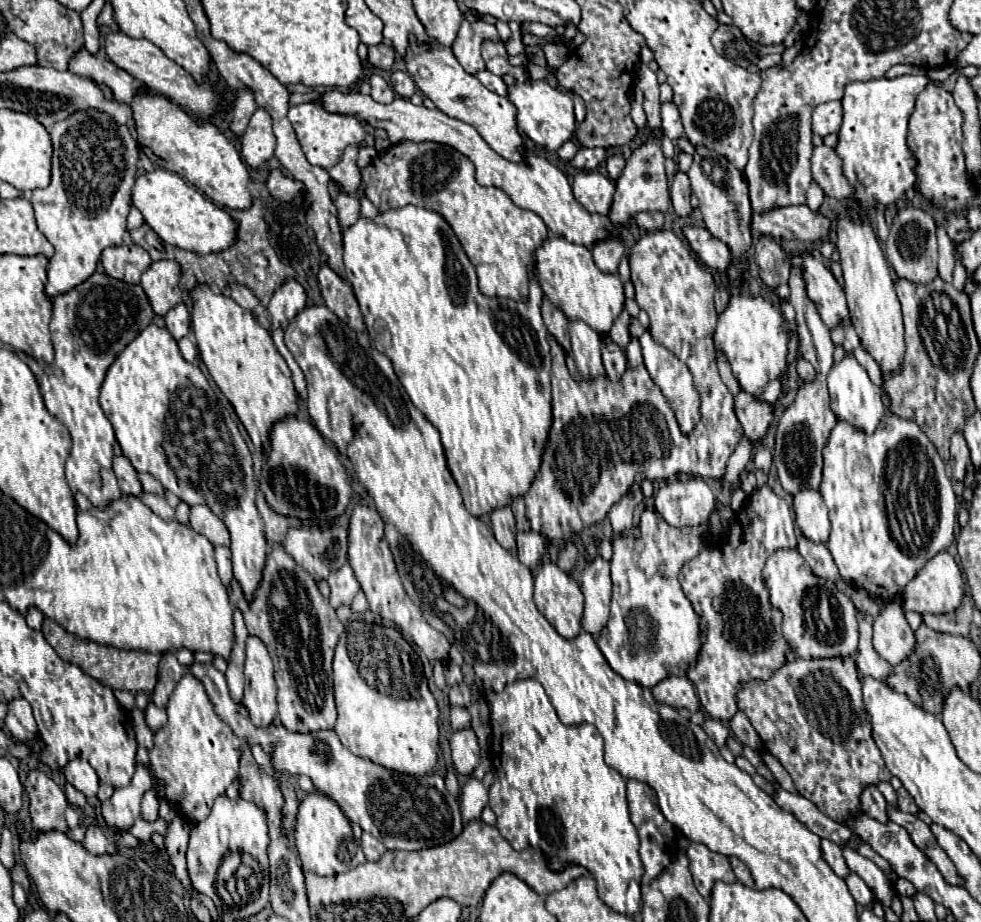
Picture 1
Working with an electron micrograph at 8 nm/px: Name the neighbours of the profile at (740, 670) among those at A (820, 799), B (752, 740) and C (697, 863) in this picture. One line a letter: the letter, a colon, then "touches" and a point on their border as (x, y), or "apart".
A: touches (758, 679)
B: touches (733, 716)
C: apart

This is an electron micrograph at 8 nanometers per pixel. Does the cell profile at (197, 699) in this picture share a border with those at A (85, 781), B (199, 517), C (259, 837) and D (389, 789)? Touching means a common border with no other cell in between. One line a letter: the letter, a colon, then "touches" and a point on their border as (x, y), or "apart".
A: apart
B: apart
C: touches (211, 809)
D: touches (209, 699)

